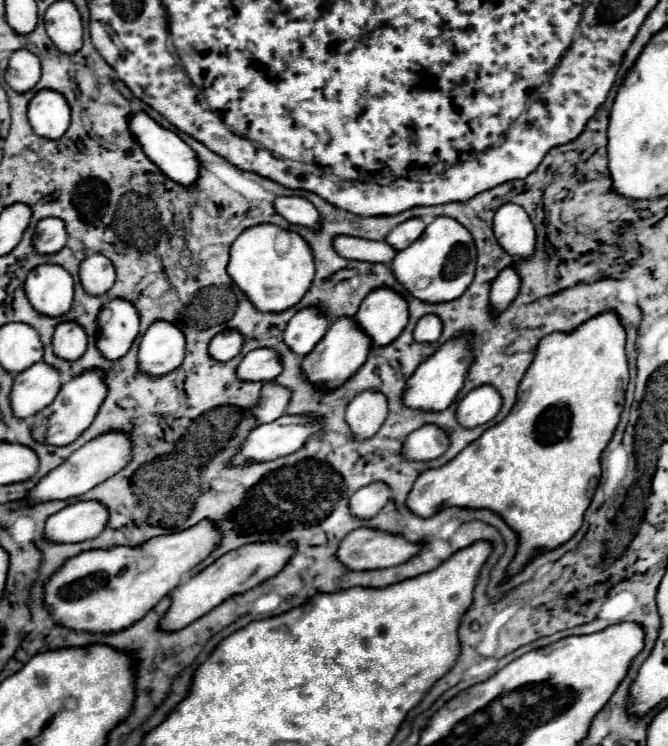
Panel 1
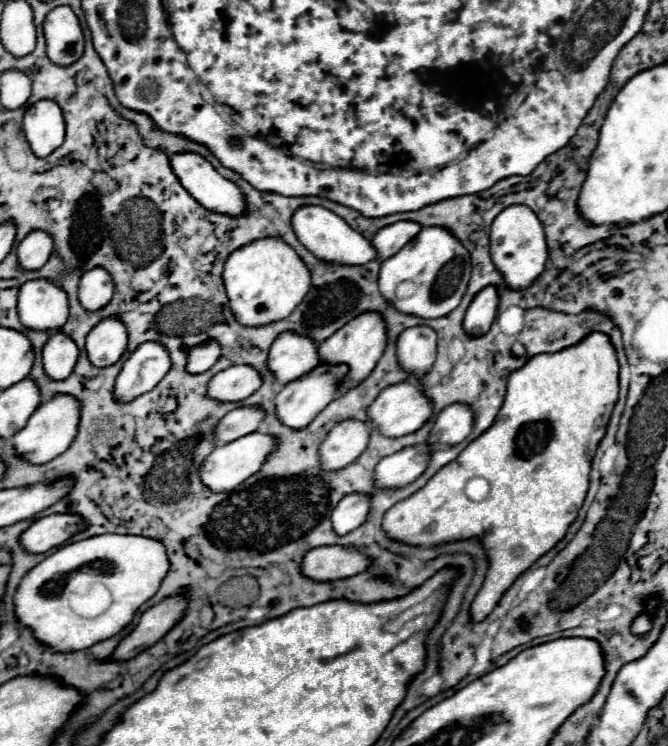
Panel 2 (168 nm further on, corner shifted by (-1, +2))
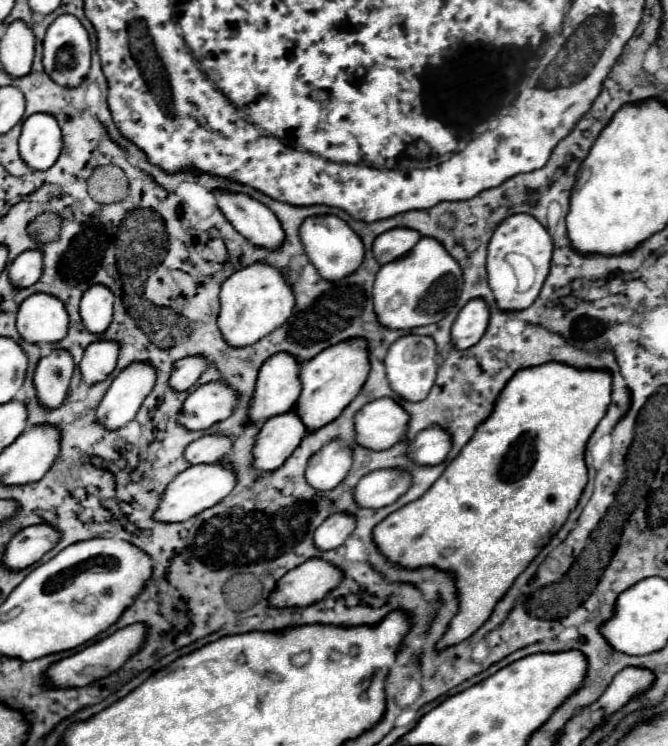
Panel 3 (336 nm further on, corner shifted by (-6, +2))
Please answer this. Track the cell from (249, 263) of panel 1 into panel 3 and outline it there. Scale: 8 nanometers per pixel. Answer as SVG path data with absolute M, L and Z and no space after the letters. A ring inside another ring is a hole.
M254 263L236 271L224 281L220 291L218 327L230 347L248 347L286 323L286 319L292 315L292 309L294 293L284 275L266 263Z

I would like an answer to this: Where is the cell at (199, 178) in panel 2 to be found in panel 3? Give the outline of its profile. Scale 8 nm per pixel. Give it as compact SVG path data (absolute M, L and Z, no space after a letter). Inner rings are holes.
M214 191L220 211L252 245L274 251L282 247L286 233L274 213L260 201L232 191Z

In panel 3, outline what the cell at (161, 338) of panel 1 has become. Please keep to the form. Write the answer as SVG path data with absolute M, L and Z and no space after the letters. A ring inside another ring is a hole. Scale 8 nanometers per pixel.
M132 363L110 385L104 399L96 409L96 419L110 431L116 431L130 423L144 397L150 393L156 381L156 371L148 363Z

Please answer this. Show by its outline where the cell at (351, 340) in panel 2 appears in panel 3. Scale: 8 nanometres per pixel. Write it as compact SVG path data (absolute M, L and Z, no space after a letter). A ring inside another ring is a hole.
M364 339L332 345L324 349L320 355L316 355L314 359L302 363L298 375L302 383L302 391L292 411L300 417L306 431L312 433L314 429L320 429L322 425L334 421L342 413L342 409L358 395L358 391L362 389L368 377L368 371L370 371L370 363L368 363L368 349Z

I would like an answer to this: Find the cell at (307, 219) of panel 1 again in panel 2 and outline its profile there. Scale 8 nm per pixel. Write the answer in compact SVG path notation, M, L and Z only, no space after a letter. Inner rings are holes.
M303 205L293 213L293 229L299 241L319 259L329 263L345 263L345 265L363 265L377 259L377 249L373 249L371 241L367 241L361 233L353 231L341 217L331 213L321 205Z

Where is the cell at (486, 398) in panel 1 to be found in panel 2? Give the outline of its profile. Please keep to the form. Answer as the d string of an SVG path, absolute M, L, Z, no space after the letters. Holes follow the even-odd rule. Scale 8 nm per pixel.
M453 403L439 413L435 427L431 431L429 445L435 445L435 443L457 445L471 431L473 431L473 409L469 409L469 405Z

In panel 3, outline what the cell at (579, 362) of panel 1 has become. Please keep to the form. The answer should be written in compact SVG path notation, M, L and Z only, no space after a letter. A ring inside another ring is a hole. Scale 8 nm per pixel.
M564 363L518 371L502 389L490 417L478 425L472 439L446 465L438 481L418 501L390 513L374 527L372 539L390 563L406 569L436 567L456 579L460 605L448 631L436 643L438 651L468 639L484 625L498 599L538 555L542 543L560 531L568 513L576 507L588 481L584 447L610 405L610 391L612 377L608 371L578 371Z

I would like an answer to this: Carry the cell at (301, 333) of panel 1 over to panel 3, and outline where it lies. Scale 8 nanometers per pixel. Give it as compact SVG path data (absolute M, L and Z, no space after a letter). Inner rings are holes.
M288 353L272 355L260 369L256 391L248 403L248 423L258 425L270 417L288 413L302 389L298 381L300 363Z

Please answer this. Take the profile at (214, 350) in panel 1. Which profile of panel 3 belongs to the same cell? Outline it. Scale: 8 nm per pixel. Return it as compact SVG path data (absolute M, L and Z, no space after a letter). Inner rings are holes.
M184 357L174 363L168 385L174 391L186 391L192 387L206 367L206 357Z

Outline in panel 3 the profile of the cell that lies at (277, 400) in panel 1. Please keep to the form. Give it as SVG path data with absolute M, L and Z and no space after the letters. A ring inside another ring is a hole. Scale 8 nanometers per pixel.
M204 435L196 441L192 441L184 449L184 459L190 465L200 465L200 463L216 463L224 455L228 455L232 449L232 439L226 435Z

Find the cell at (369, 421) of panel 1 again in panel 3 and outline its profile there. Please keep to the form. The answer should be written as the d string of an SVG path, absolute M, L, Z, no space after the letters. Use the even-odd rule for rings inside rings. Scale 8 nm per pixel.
M330 441L308 461L304 477L310 487L318 491L330 491L346 477L350 465L350 449L340 447L340 441Z

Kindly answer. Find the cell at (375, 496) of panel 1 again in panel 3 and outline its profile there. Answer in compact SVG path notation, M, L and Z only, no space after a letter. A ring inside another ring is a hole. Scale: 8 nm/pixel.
M336 513L330 515L316 531L314 531L314 545L320 551L330 551L340 547L350 533L354 531L354 517L346 513Z

